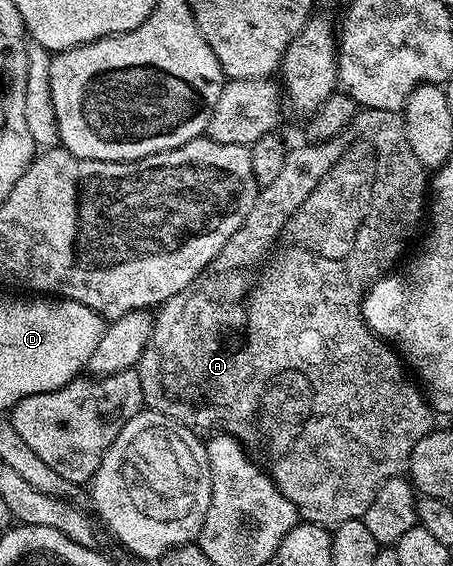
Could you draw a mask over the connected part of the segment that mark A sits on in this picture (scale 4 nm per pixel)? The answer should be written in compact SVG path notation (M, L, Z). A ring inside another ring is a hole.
M362 109L340 134L325 142L304 145L294 150L292 147L286 153L279 177L258 193L251 212L247 212L247 220L243 220L239 232L227 240L219 256L215 256L215 260L207 264L205 271L190 286L183 288L183 292L161 303L152 319L150 339L135 369L148 409L188 426L190 430L229 434L250 451L257 450L260 465L267 468L279 492L295 504L298 515L316 526L335 528L347 520L364 519L371 500L375 500L375 492L389 478L406 473L409 454L415 444L419 444L419 440L423 440L423 436L427 436L435 426L434 411L418 383L407 373L396 349L378 338L361 315L361 301L369 287L402 261L401 253L409 237L416 232L420 222L422 225L423 211L427 206L427 171L423 164L419 164L415 152L411 152L411 144L407 144L405 119L396 110ZM273 390L281 394L273 398Z

